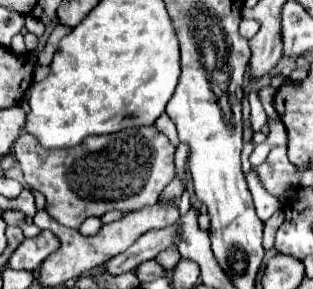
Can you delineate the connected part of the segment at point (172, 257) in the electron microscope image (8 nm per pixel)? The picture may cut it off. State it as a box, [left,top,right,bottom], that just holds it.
[156,247,180,271]

